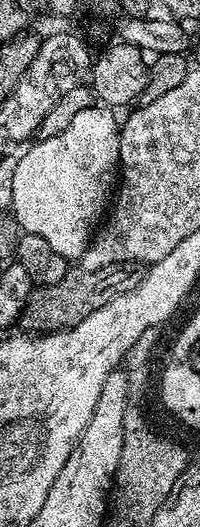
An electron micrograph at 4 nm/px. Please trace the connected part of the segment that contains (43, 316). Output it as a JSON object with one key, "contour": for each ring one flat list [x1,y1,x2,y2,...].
{"contour":[[118,261,115,265,101,267,101,271,85,271,78,267,68,268,65,279,61,283,32,288,31,298,25,303,25,311,21,325,28,334,56,333,62,329,73,327,85,315,105,307,117,295,125,291,133,291,143,282,145,269,137,261]]}

